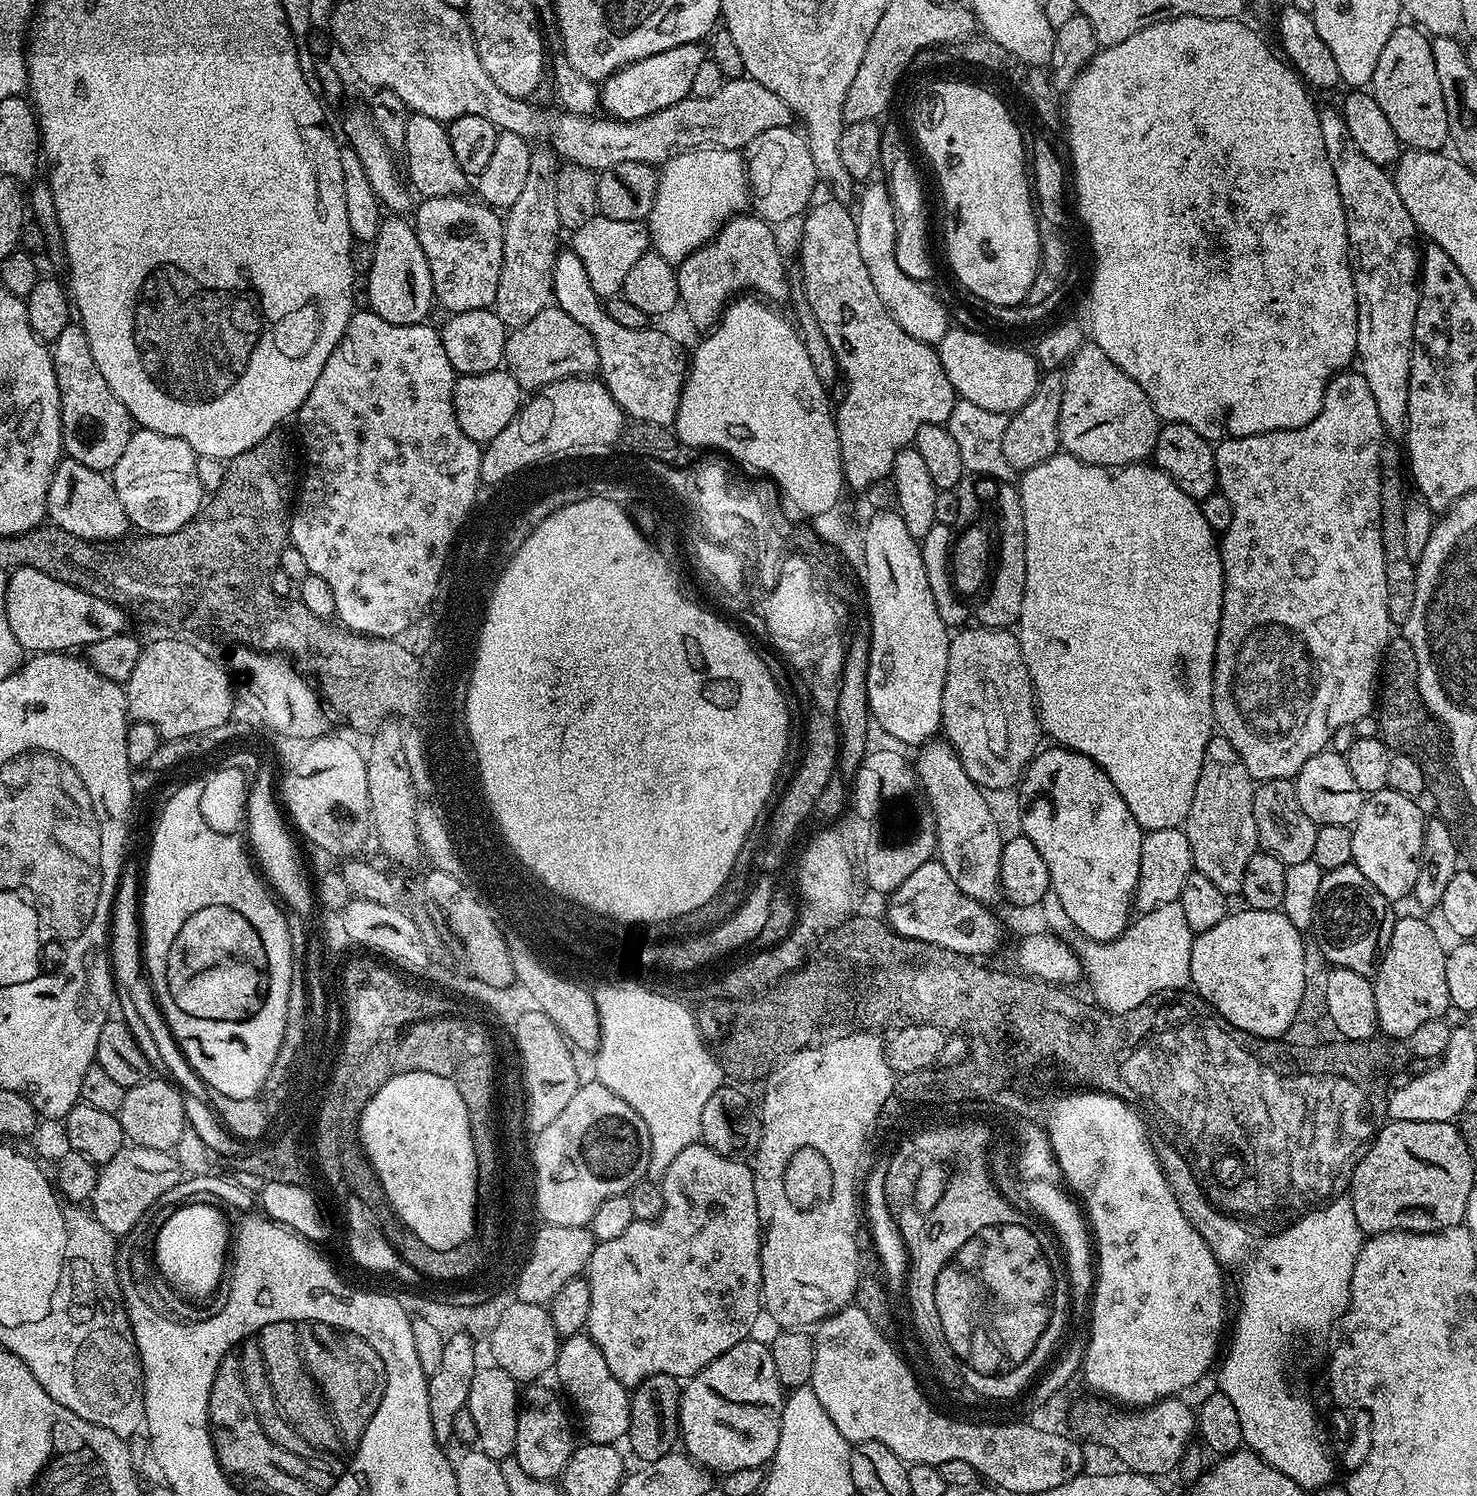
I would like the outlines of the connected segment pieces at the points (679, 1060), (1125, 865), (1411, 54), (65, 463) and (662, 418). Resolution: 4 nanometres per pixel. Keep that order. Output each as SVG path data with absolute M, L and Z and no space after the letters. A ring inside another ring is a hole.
M604 984L600 989L595 989L594 995L596 997L596 1009L598 1010L598 1018L600 1019L600 1046L598 1049L598 1057L600 1056L600 1065L596 1068L596 1076L595 1079L602 1086L606 1086L610 1090L614 1090L614 1094L618 1094L618 1098L622 1098L623 1101L628 1102L630 1106L634 1108L642 1116L644 1122L646 1122L646 1127L650 1132L650 1142L652 1145L650 1146L650 1160L649 1160L649 1168L647 1172L647 1179L652 1182L660 1182L663 1181L664 1175L666 1174L666 1170L670 1170L670 1162L674 1162L674 1158L678 1158L678 1154L682 1154L682 1150L686 1150L686 1146L690 1146L691 1144L697 1143L700 1140L700 1131L702 1130L702 1109L706 1107L706 1101L709 1100L710 1094L714 1094L714 1090L718 1090L722 1087L722 1073L720 1070L720 1064L715 1061L714 1058L710 1056L709 1051L705 1051L700 1047L700 1042L696 1039L695 1029L692 1028L692 1019L690 1016L693 1014L693 1009L689 1007L684 1000L680 1000L678 1002L668 1003L668 1000L664 1000L662 998L663 994L660 990L655 988L643 988L640 984Z
M1063 746L1051 747L1037 751L1036 755L1028 761L1028 766L1024 769L1023 777L1018 784L1023 836L1030 838L1030 842L1034 842L1038 854L1042 854L1042 862L1046 862L1046 870L1048 871L1050 891L1056 894L1059 901L1062 902L1062 907L1066 910L1067 917L1071 919L1076 931L1094 940L1118 939L1130 923L1128 911L1131 913L1134 908L1134 897L1138 886L1138 874L1140 873L1140 859L1142 858L1142 842L1146 835L1145 829L1140 827L1134 814L1130 814L1130 806L1126 806L1126 802L1122 802L1122 794L1118 794L1114 782L1110 782L1106 773L1089 756L1082 752L1071 752L1070 749Z
M1404 22L1390 34L1386 46L1382 46L1378 66L1374 66L1370 91L1405 149L1439 152L1445 147L1443 144L1449 143L1446 102L1434 71L1432 41L1420 28Z
M67 458L61 459L52 475L48 491L47 519L55 527L89 542L119 541L130 532L128 515L126 510L122 510L122 502L118 502L118 494L111 479L105 473L95 472L90 466L82 466L82 462Z
M571 250L556 253L552 298L555 307L570 314L578 326L586 326L594 338L600 363L599 379L608 387L625 417L641 424L675 425L680 391L686 375L686 352L680 349L679 342L653 326L630 330L614 322L605 308L605 301L597 296L594 286L590 286L582 258Z

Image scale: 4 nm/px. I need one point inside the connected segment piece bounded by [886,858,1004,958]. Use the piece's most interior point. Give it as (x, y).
(929, 907)

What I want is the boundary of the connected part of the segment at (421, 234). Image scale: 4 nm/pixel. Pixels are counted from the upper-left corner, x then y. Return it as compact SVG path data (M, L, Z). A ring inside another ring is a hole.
M430 196L421 199L414 208L416 237L430 266L435 299L452 314L492 308L498 294L498 274L502 274L501 213L483 202L464 199L468 198Z

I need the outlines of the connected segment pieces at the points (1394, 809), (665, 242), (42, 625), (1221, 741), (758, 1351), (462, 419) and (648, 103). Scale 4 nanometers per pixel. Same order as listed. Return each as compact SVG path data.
M1390 787L1383 788L1371 793L1365 799L1355 824L1351 825L1352 841L1354 842L1352 863L1358 870L1362 870L1362 874L1366 874L1370 886L1374 886L1374 890L1378 890L1378 894L1382 894L1390 902L1397 902L1396 900L1402 899L1403 896L1411 897L1414 882L1418 882L1426 815L1424 816L1423 810L1416 803L1417 801L1413 797L1398 794L1398 790Z
M696 148L692 152L680 152L667 160L659 169L658 175L660 181L656 187L654 206L648 215L646 227L650 233L651 247L674 266L679 265L680 261L685 260L694 250L707 244L733 216L741 215L749 207L748 172L743 155L739 151Z
M13 568L8 572L6 622L10 622L10 630L14 633L14 638L18 638L18 646L23 648L25 653L58 652L68 654L73 650L87 649L89 644L102 642L102 638L110 638L114 634L125 631L129 627L127 615L129 616L129 613L121 605L111 604L110 601L98 598L86 590L56 580L42 570Z
M1213 735L1202 758L1202 774L1198 774L1190 814L1186 814L1182 827L1190 842L1193 869L1206 874L1226 898L1240 896L1246 862L1258 850L1258 830L1254 826L1256 786L1257 781L1246 770L1246 762L1242 762L1238 750L1230 746L1225 736Z
M756 1339L738 1342L714 1358L683 1385L680 1393L683 1451L712 1474L764 1468L778 1446L786 1392L774 1371L771 1347Z
M371 310L353 311L350 322L338 342L334 346L334 354L323 357L321 368L316 372L314 390L306 398L299 410L300 436L304 439L304 456L308 459L308 473L303 473L302 487L294 504L292 523L290 525L290 544L302 554L309 573L326 581L326 586L334 590L334 606L339 623L349 632L359 632L361 636L398 637L416 620L428 612L432 606L432 589L435 587L437 572L444 551L453 551L458 540L458 533L446 530L446 520L450 522L452 514L458 512L458 504L450 504L450 442L454 442L454 418L462 426L462 434L481 446L489 444L510 422L522 407L522 389L520 383L506 370L461 376L450 366L450 358L446 358L446 346L442 346L439 331L427 322L422 324L395 324L386 322L377 312Z
M703 43L683 44L670 50L662 50L650 58L642 58L625 68L619 68L615 74L603 81L600 88L600 103L609 117L617 120L641 120L674 102L682 102L692 95L694 77L702 62L706 59Z

